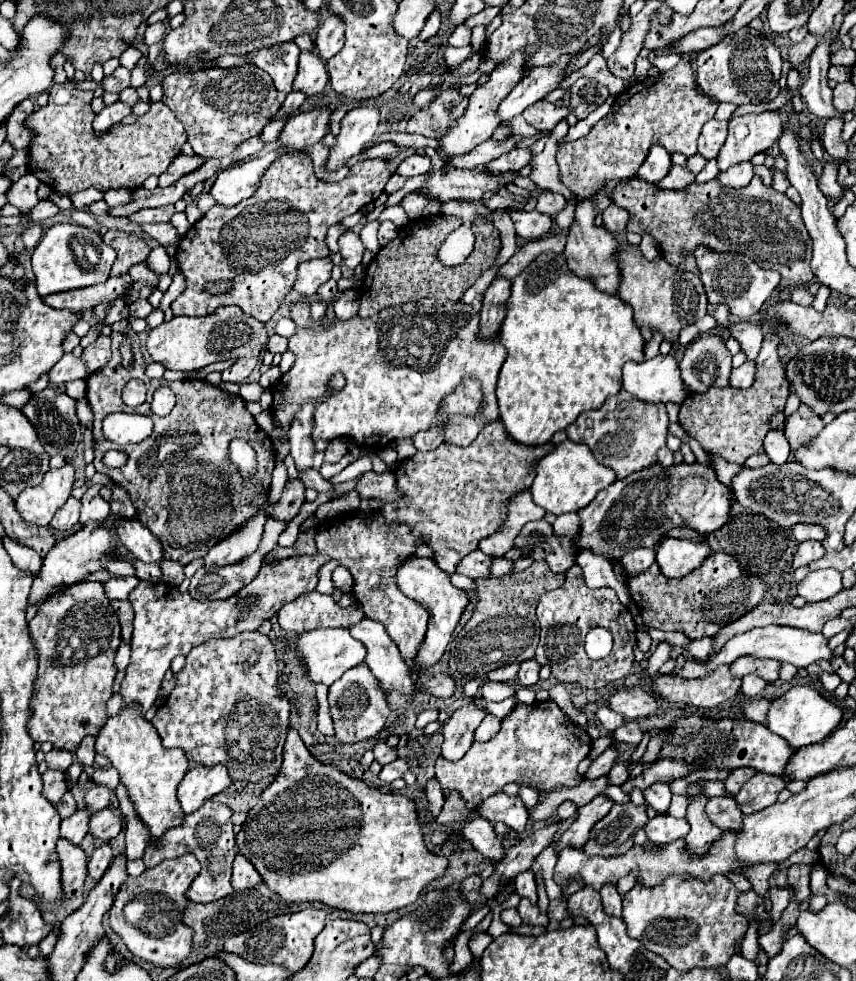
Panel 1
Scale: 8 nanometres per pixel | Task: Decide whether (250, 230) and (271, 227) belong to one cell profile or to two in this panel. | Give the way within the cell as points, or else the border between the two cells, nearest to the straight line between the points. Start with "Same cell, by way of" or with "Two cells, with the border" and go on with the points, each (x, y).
Same cell, by way of (262, 232)

